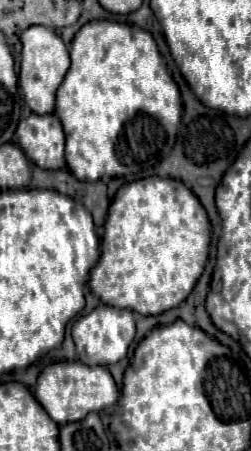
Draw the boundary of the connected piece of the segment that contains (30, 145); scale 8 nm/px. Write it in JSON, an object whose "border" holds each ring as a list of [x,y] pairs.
{"border":[[[31,114],[17,126],[17,140],[25,156],[45,170],[65,166],[63,126],[55,114]]]}

